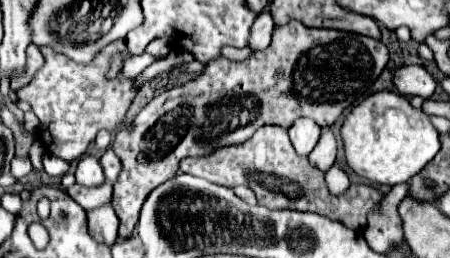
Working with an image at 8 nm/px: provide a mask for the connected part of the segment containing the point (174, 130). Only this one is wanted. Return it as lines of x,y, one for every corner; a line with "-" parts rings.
289,22
281,28
275,28
271,46
255,52
249,60
231,62
227,58
217,58
207,64
205,72
199,78
157,94
137,114
133,126
117,132
111,144
111,148
123,162
123,170
117,182
113,184
113,200
111,200
111,206
115,208
121,220
119,238
129,238
133,234
139,210
147,194
177,174
179,160
187,156
205,156
211,150
227,144
241,144
249,136
253,136
257,128
265,124
277,124
289,128
295,118
307,116
313,118
319,126
331,126
343,114
343,110
347,110
351,102
355,102
355,98
367,92
367,88
383,72
387,60
389,52
381,40
353,32
307,28
301,22

